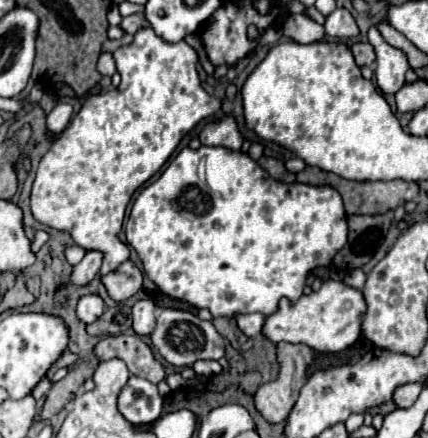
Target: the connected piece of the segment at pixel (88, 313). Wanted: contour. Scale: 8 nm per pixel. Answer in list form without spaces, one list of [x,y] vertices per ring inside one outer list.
[[[85,295],[77,303],[77,315],[83,323],[93,323],[103,315],[103,311],[105,311],[105,305],[99,295]]]

